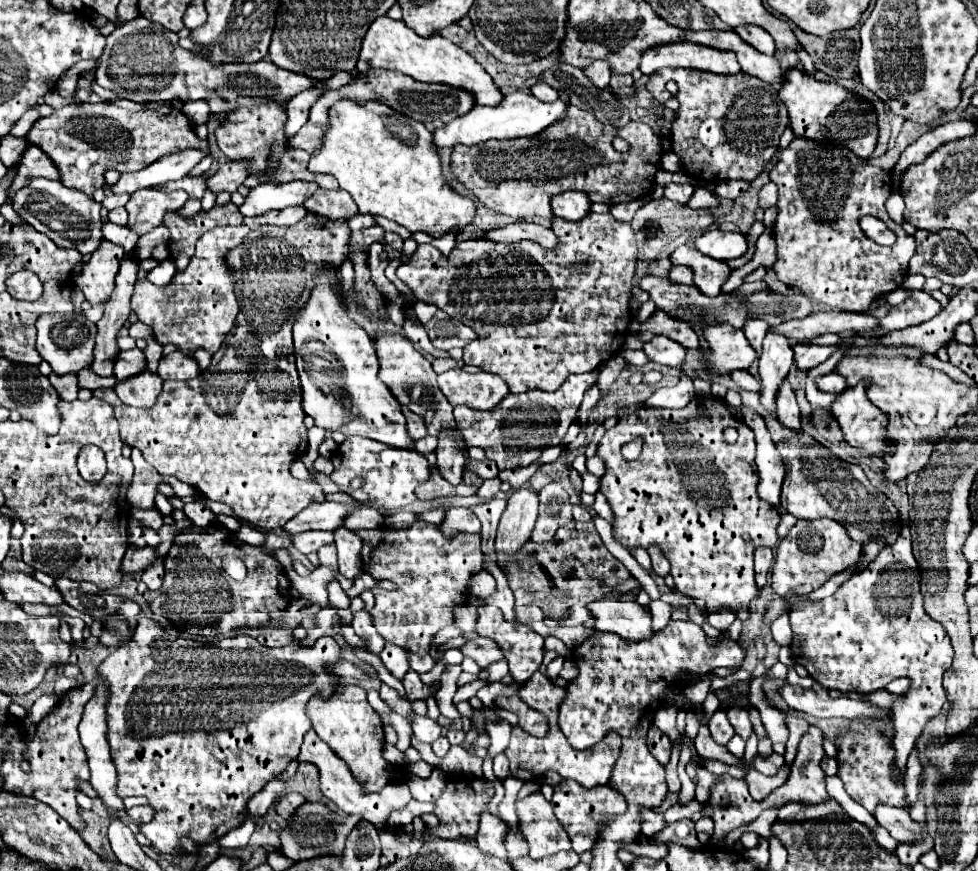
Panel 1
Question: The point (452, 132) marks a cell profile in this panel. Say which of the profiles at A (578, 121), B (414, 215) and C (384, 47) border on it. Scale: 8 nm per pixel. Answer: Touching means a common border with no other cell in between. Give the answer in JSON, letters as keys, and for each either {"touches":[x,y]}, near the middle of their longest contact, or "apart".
{"A":{"touches":[515,137]},"B":{"touches":[432,142]},"C":{"touches":[489,105]}}

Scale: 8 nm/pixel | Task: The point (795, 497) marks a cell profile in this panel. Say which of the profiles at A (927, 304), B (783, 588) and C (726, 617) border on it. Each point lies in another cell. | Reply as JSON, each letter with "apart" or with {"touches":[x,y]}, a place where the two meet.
{"A":"apart","B":{"touches":[839,524]},"C":"apart"}

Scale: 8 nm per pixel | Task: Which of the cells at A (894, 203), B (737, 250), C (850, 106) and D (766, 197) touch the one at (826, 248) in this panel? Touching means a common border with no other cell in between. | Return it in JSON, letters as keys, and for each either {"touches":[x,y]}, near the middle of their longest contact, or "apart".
{"A":{"touches":[887,211]},"B":"apart","C":{"touches":[833,143]},"D":{"touches":[777,190]}}

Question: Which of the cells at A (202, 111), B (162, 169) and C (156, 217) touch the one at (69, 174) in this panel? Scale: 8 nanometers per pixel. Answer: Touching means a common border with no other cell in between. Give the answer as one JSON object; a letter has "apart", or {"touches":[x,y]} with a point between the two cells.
{"A":{"touches":[186,117]},"B":{"touches":[163,157]},"C":"apart"}

